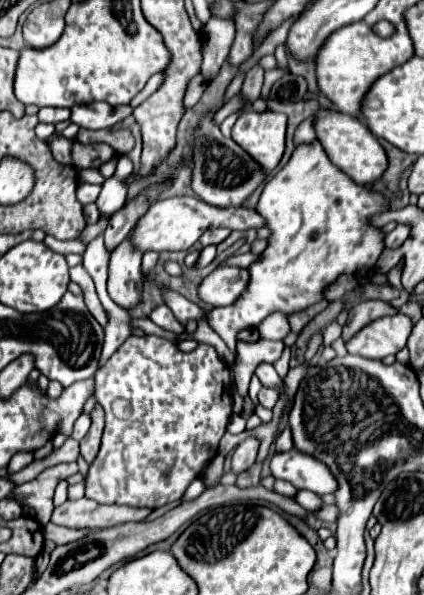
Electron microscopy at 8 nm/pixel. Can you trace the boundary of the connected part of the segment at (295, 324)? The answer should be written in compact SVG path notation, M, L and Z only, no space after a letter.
M324 301L324 303L318 303L318 305L314 305L314 307L310 307L310 309L306 309L304 313L296 313L296 315L290 315L288 317L288 321L290 321L290 327L292 327L292 331L298 335L308 323L310 323L310 319L314 319L324 307L326 307L328 303Z

